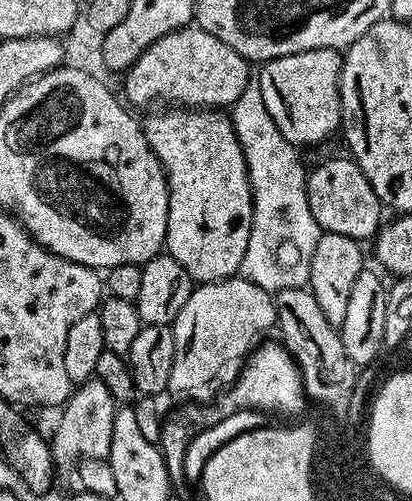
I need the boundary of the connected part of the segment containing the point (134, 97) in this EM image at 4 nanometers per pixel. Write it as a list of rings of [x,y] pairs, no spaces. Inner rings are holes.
[[[189,24],[150,44],[136,63],[123,71],[123,97],[132,108],[148,106],[155,98],[165,98],[165,103],[180,108],[228,108],[242,96],[242,88],[250,80],[248,69],[248,59],[234,52],[230,44],[222,44],[218,36],[210,36],[210,32]]]

